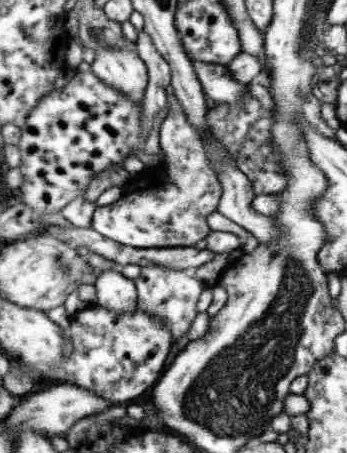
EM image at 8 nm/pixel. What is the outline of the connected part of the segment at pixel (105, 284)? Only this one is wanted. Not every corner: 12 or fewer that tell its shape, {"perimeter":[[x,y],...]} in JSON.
{"perimeter":[[102,271],[93,284],[97,306],[134,311],[137,288],[121,272]]}

